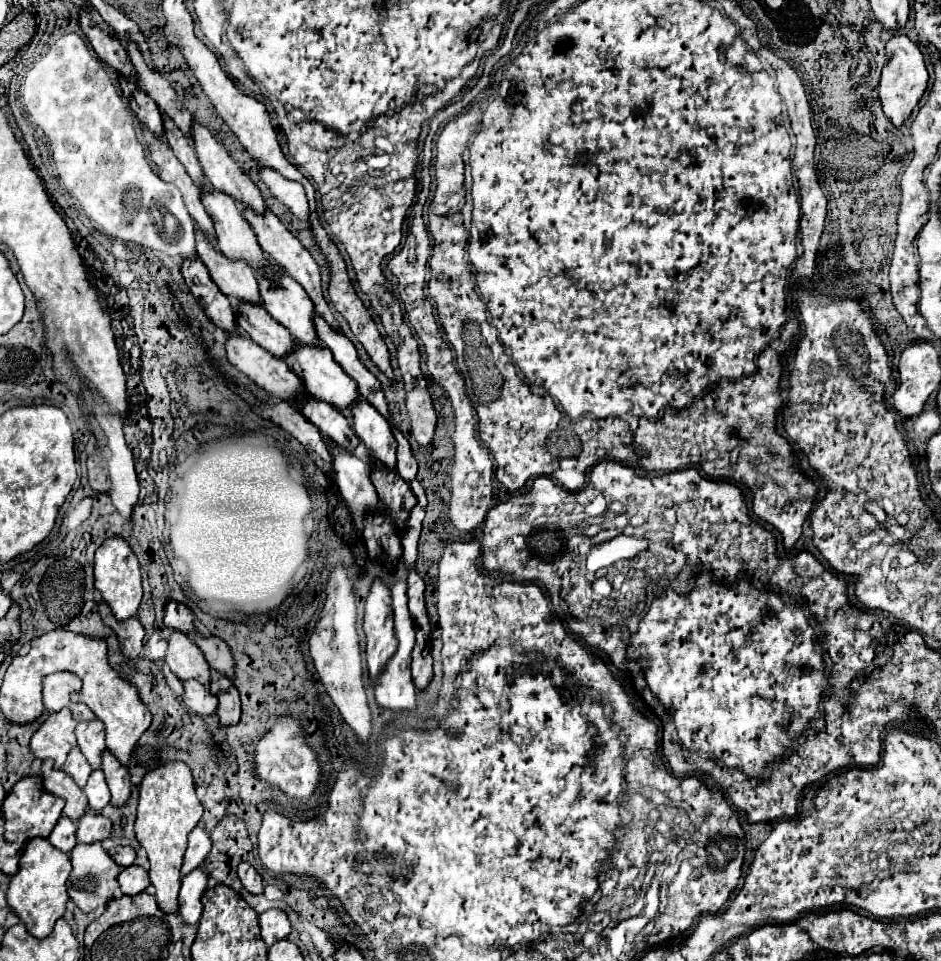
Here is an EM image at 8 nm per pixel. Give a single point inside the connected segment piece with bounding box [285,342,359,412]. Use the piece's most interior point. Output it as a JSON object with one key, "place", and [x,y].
{"place":[322,376]}

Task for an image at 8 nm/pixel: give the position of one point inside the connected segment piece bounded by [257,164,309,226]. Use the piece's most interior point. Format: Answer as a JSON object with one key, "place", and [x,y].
{"place":[291,194]}

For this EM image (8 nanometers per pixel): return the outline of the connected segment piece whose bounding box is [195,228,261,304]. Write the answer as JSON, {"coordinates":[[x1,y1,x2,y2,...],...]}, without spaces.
{"coordinates":[[199,228,195,232,195,246,199,258,225,296,231,296,235,300,249,300,255,304,261,302,253,268,247,268,247,264,239,264,239,260,227,260,227,256,219,252,217,244,211,244,203,236,203,232,199,232]]}

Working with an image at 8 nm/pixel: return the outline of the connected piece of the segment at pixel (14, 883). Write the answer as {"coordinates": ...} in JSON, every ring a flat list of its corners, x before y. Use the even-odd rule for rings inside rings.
{"coordinates":[[33,838,27,842,27,848,19,860,19,872,11,878,7,902,35,938,49,936,55,922,63,916,65,904,69,900,65,888,69,874,71,874,71,860,65,852,51,846,49,840,45,838]]}

